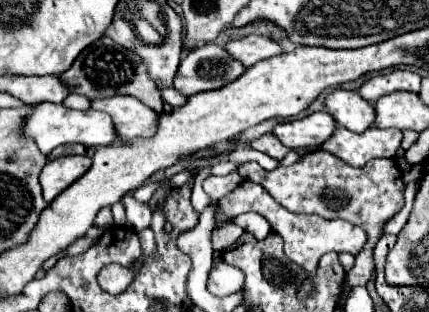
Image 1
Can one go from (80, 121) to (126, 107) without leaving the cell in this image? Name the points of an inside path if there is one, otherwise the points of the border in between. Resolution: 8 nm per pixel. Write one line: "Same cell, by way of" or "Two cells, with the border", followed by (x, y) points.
Two cells, with the border (91, 109), (103, 111), (109, 114), (109, 116), (111, 116), (111, 118), (113, 119), (113, 122), (115, 123), (118, 133), (121, 135), (124, 141)

